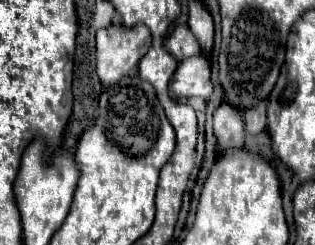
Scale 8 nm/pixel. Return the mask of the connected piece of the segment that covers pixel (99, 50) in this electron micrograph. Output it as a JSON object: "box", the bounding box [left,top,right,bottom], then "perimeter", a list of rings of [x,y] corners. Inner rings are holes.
{"box":[96,24,150,86],"perimeter":[[[142,24],[134,28],[106,26],[96,34],[96,74],[104,86],[116,84],[138,66],[150,46],[150,30]]]}

